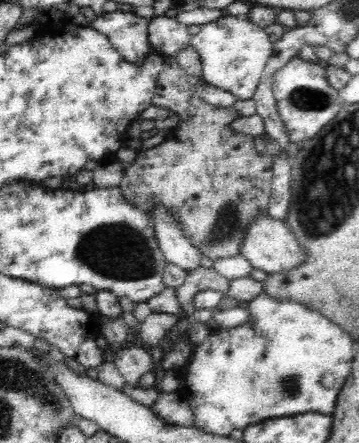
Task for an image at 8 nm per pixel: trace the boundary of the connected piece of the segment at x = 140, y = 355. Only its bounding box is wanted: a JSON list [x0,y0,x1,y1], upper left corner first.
[113,346,153,386]

